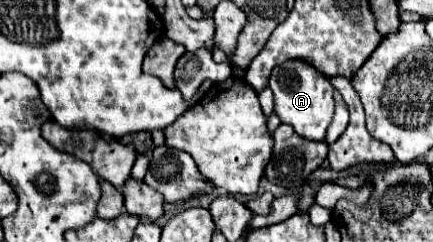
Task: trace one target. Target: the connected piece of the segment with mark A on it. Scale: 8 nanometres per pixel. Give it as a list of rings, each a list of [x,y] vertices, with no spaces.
[[[287,61],[281,67],[273,69],[269,87],[273,91],[275,111],[281,117],[281,123],[291,125],[299,137],[305,137],[309,141],[325,139],[325,131],[333,117],[333,91],[335,91],[325,75],[317,73],[317,69],[305,65],[303,61]]]

